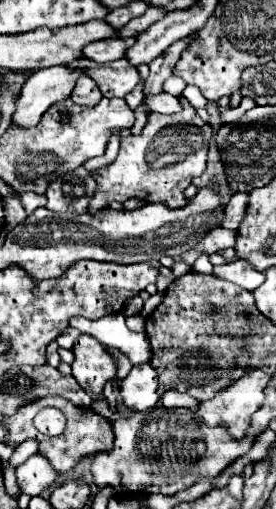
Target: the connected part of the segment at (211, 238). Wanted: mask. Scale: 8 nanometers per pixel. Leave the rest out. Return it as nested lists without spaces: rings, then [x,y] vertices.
[[[213,228],[211,232],[207,232],[197,244],[195,248],[191,248],[189,252],[185,252],[181,256],[181,260],[193,270],[195,260],[201,254],[213,254],[219,252],[223,248],[233,248],[235,246],[235,230],[225,230],[225,228]]]

